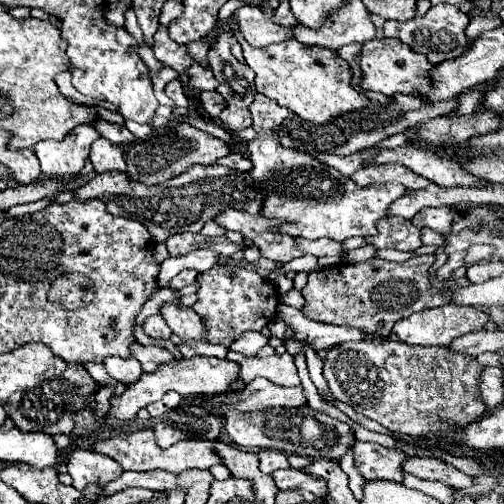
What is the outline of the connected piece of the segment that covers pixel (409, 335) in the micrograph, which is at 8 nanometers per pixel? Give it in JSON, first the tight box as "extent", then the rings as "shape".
{"extent":[394,303,488,347],"shape":[[[454,303],[442,305],[442,307],[434,307],[434,309],[426,309],[420,313],[410,315],[408,319],[402,319],[394,325],[394,333],[400,337],[402,343],[408,345],[422,345],[422,347],[430,347],[430,345],[448,345],[452,339],[466,335],[466,333],[474,333],[474,331],[482,331],[484,325],[488,323],[488,315],[478,309],[478,307],[460,307]]]}

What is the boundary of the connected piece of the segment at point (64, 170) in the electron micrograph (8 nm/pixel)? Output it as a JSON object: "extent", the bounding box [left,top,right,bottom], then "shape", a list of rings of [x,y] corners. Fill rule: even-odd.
{"extent":[34,123,100,177],"shape":[[[84,123],[74,127],[64,141],[40,141],[34,145],[34,153],[40,161],[42,171],[48,177],[76,177],[90,153],[90,145],[100,133]]]}

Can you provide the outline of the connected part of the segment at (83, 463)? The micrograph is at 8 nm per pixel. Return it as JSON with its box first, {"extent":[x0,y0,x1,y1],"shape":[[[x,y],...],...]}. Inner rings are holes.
{"extent":[68,449,122,491],"shape":[[[74,449],[68,457],[68,473],[72,477],[72,487],[82,491],[90,483],[106,485],[122,475],[120,463],[101,453],[88,449]]]}

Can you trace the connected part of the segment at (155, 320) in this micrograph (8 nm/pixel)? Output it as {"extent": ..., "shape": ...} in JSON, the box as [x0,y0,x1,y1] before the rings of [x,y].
{"extent":[142,315,170,339],"shape":[[[152,315],[144,321],[142,325],[144,333],[152,339],[170,339],[170,327],[164,323],[164,319],[160,315]]]}

